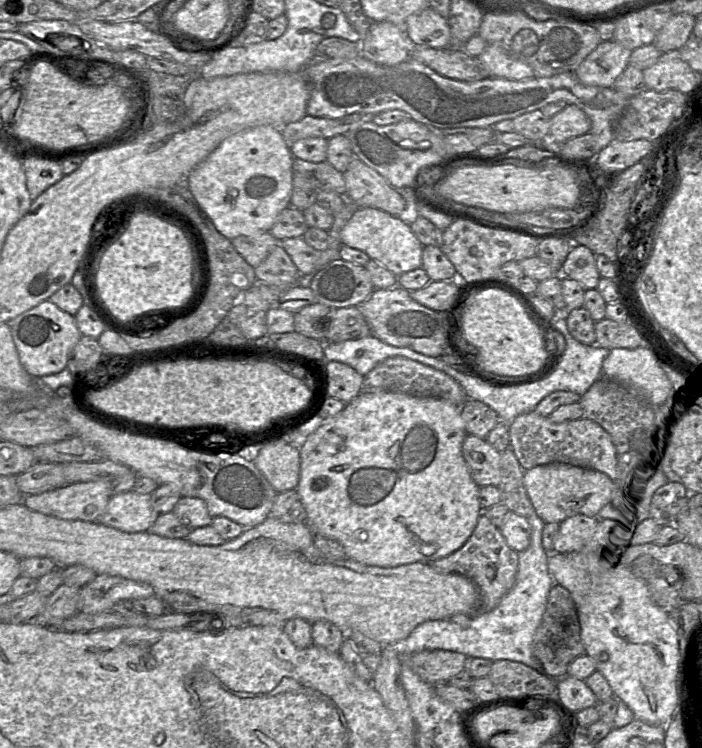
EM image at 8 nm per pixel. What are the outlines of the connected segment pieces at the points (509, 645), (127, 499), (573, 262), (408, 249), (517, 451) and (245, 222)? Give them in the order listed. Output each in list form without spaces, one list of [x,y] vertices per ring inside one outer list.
[[[535,510],[526,519],[531,527],[530,545],[524,551],[518,553],[518,570],[515,584],[497,606],[489,612],[472,616],[471,624],[467,628],[463,628],[448,619],[430,620],[418,625],[406,639],[395,644],[401,655],[410,655],[425,650],[448,650],[462,653],[466,657],[485,658],[493,662],[510,660],[531,667],[539,667],[535,662],[534,636],[545,612],[549,591],[556,583],[547,568],[550,553],[545,551],[542,546],[542,531],[545,523],[538,517]]]
[[[131,490],[111,496],[98,521],[126,533],[136,533],[149,531],[157,516],[150,502],[150,494]]]
[[[574,244],[563,263],[560,274],[579,282],[585,290],[596,289],[601,279],[596,255],[586,246]]]
[[[358,207],[340,233],[342,245],[365,252],[394,275],[413,271],[422,266],[423,245],[415,236],[409,223],[380,209]]]
[[[532,411],[505,424],[508,425],[510,448],[524,471],[539,465],[563,463],[601,472],[612,481],[617,479],[615,445],[610,435],[590,419],[554,423],[549,416],[540,416]]]
[[[260,125],[224,139],[187,178],[187,187],[217,231],[232,240],[238,236],[269,232],[280,213],[290,206],[293,156],[279,127]]]

